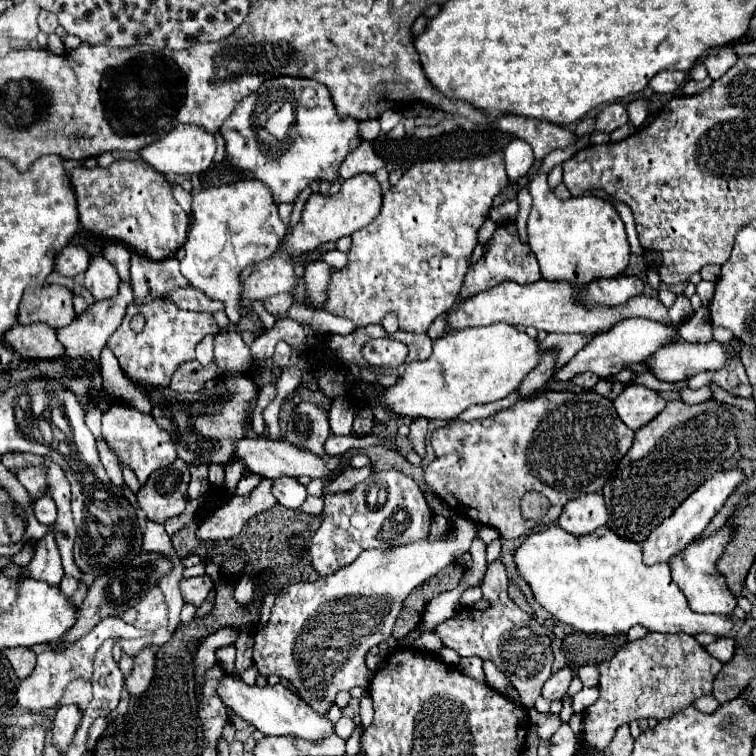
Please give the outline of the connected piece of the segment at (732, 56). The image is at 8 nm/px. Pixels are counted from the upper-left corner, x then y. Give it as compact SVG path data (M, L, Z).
M715 48L707 54L705 58L705 66L707 66L707 72L713 80L721 78L733 64L737 62L737 54L731 50L731 48Z

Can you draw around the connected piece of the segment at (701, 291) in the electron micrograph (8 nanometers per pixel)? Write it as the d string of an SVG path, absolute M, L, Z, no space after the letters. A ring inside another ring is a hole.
M701 280L701 282L697 284L697 294L699 294L699 298L701 298L703 306L711 304L711 300L713 300L713 292L715 292L715 282Z

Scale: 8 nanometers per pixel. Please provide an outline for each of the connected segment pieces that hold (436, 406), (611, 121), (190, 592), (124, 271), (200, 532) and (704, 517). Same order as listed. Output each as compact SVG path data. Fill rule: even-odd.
M493 324L485 328L465 328L449 332L435 340L433 354L423 362L411 362L405 374L397 380L395 386L387 388L381 396L381 402L399 416L405 418L441 418L441 420L455 420L463 410L475 404L489 404L505 398L511 394L521 380L539 364L545 350L539 346L537 340L529 338L525 332L519 332L515 326L509 324Z
M609 104L595 118L595 132L613 132L619 126L627 124L627 112L623 104Z
M207 574L195 576L195 578L185 578L181 582L181 594L183 594L185 602L191 602L195 606L201 606L211 590L213 590L213 580Z
M109 244L105 248L105 260L109 260L117 272L119 272L119 278L129 282L129 256L131 256L131 250L125 248L123 244Z
M263 478L249 496L233 496L225 506L213 510L211 516L205 518L197 528L197 538L199 540L213 540L213 536L221 536L221 540L235 538L249 518L271 508L275 502L277 500L271 494L271 480Z
M739 466L729 468L729 470L721 470L717 474L713 474L709 480L705 480L705 484L701 484L701 488L697 488L697 492L693 492L693 496L689 496L689 500L685 500L685 504L681 504L681 508L677 508L677 512L673 512L673 516L665 518L643 542L643 562L645 564L657 564L657 562L667 562L675 552L679 552L685 544L689 544L691 540L695 540L709 524L709 520L723 508L723 504L727 502L727 498L745 482L745 474Z

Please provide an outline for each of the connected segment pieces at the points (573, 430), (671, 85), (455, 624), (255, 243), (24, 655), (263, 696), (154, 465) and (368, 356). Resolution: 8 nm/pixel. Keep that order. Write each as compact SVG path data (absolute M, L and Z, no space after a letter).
M549 390L549 392L543 392L543 394L535 396L535 398L531 398L531 400L517 402L517 404L513 404L513 408L501 410L501 412L489 416L489 418L475 420L475 422L459 422L459 420L457 420L457 422L453 422L451 426L441 426L441 428L433 430L433 434L431 434L431 446L433 446L433 450L435 450L435 460L433 460L431 464L427 464L427 468L425 468L425 480L427 480L429 488L433 490L433 494L437 494L439 498L443 498L443 500L451 506L451 510L453 510L455 514L459 514L459 516L463 514L463 516L467 516L467 518L473 520L473 522L479 522L479 524L485 524L485 526L493 526L495 530L499 530L501 538L505 538L505 540L515 540L515 538L521 538L523 534L529 532L529 522L525 522L523 516L519 514L519 500L521 500L521 496L523 496L525 492L537 490L537 492L541 492L541 494L545 494L545 496L549 498L547 522L553 524L553 522L557 522L557 518L559 518L559 514L561 514L561 508L563 508L569 500L573 500L573 498L577 498L577 496L581 496L581 494L587 494L587 492L601 492L605 480L607 480L607 478L611 476L611 472L617 468L619 460L629 452L629 448L631 448L631 444L633 444L633 438L635 438L635 432L633 432L631 428L627 428L627 426L621 422L621 418L619 418L617 412L615 412L615 406L613 406L605 396L599 396L599 394L595 394L595 392L585 392L585 390L567 390L567 392Z
M659 72L657 76L653 76L653 80L649 82L649 88L653 88L653 92L657 94L671 94L675 92L681 82L685 80L685 72Z
M501 562L489 564L481 589L483 598L489 600L491 608L485 612L463 608L457 612L457 616L453 616L453 620L439 624L431 634L441 638L443 646L453 648L459 656L479 656L483 660L491 660L519 690L523 704L527 708L533 708L533 702L541 696L543 684L551 676L551 638L545 634L545 628L535 618L525 614L513 600L509 600L507 584L509 582L505 566Z
M193 176L193 222L185 240L185 260L181 262L183 276L211 300L225 302L225 314L235 324L239 322L241 282L239 272L249 264L257 264L273 256L281 238L287 234L287 226L281 222L277 202L269 186L259 180L239 180L235 184L205 188L199 178Z
M9 648L5 650L5 656L9 658L17 678L25 678L35 668L35 652L31 648Z
M227 674L217 686L217 692L227 708L235 710L243 720L253 724L265 736L295 736L309 742L323 742L335 732L335 724L327 716L321 716L319 712L309 708L309 704L297 698L297 694L287 690L283 684L265 688L247 686L243 680L237 680Z
M111 404L111 408L103 412L103 438L113 448L117 458L123 460L137 474L141 486L147 482L151 472L169 466L177 458L171 436L161 430L149 414L143 414L127 404Z
M377 338L377 340L365 342L361 348L361 354L371 368L391 370L405 364L407 346L401 342L393 342L389 338Z

